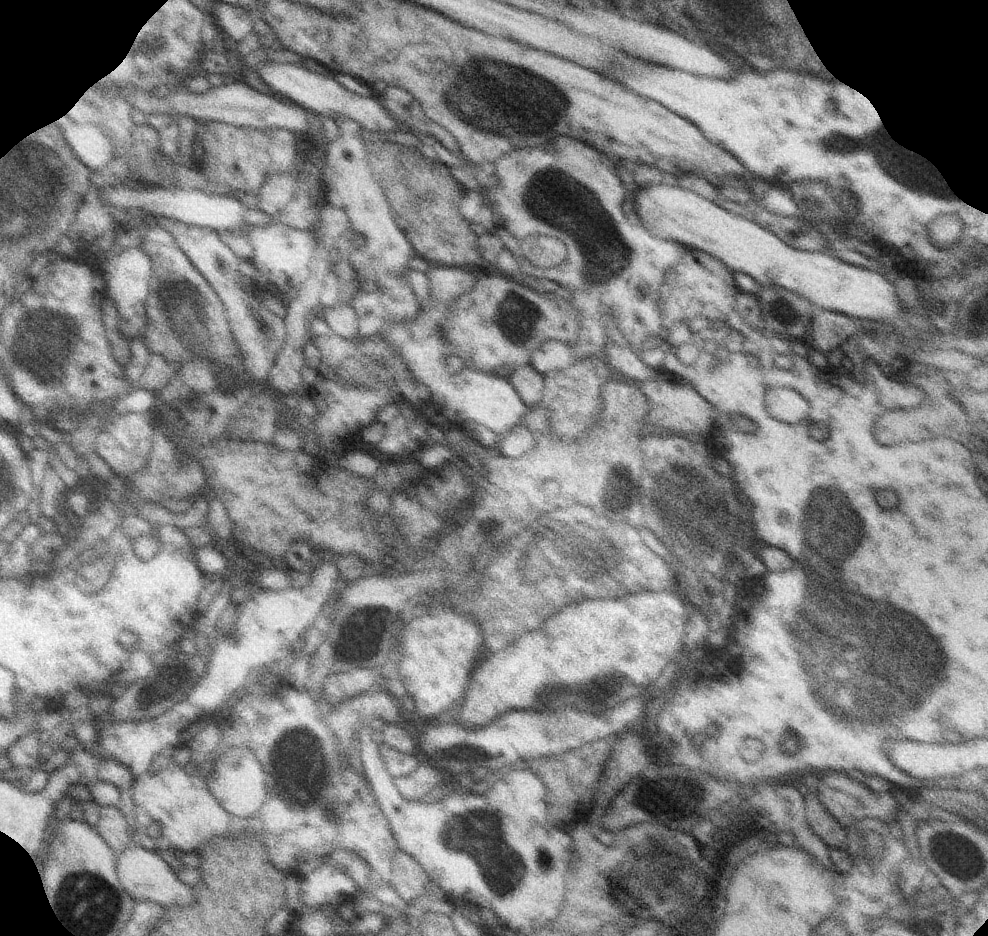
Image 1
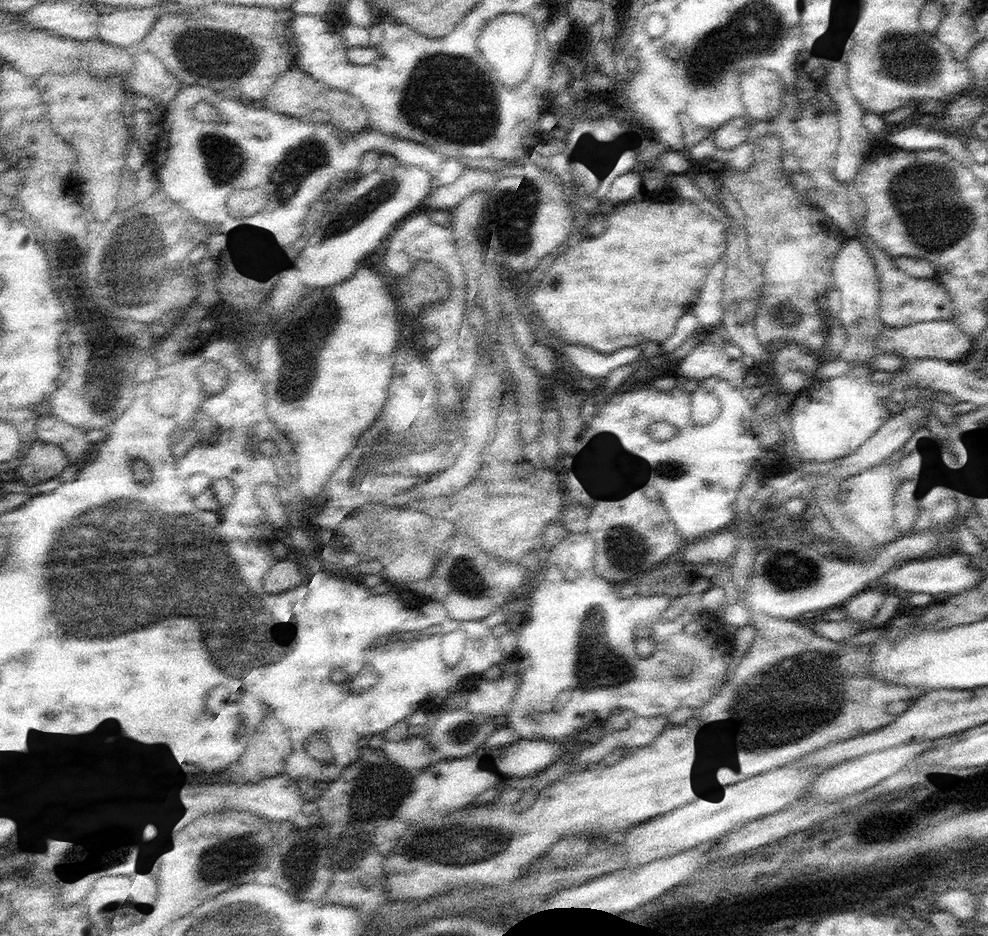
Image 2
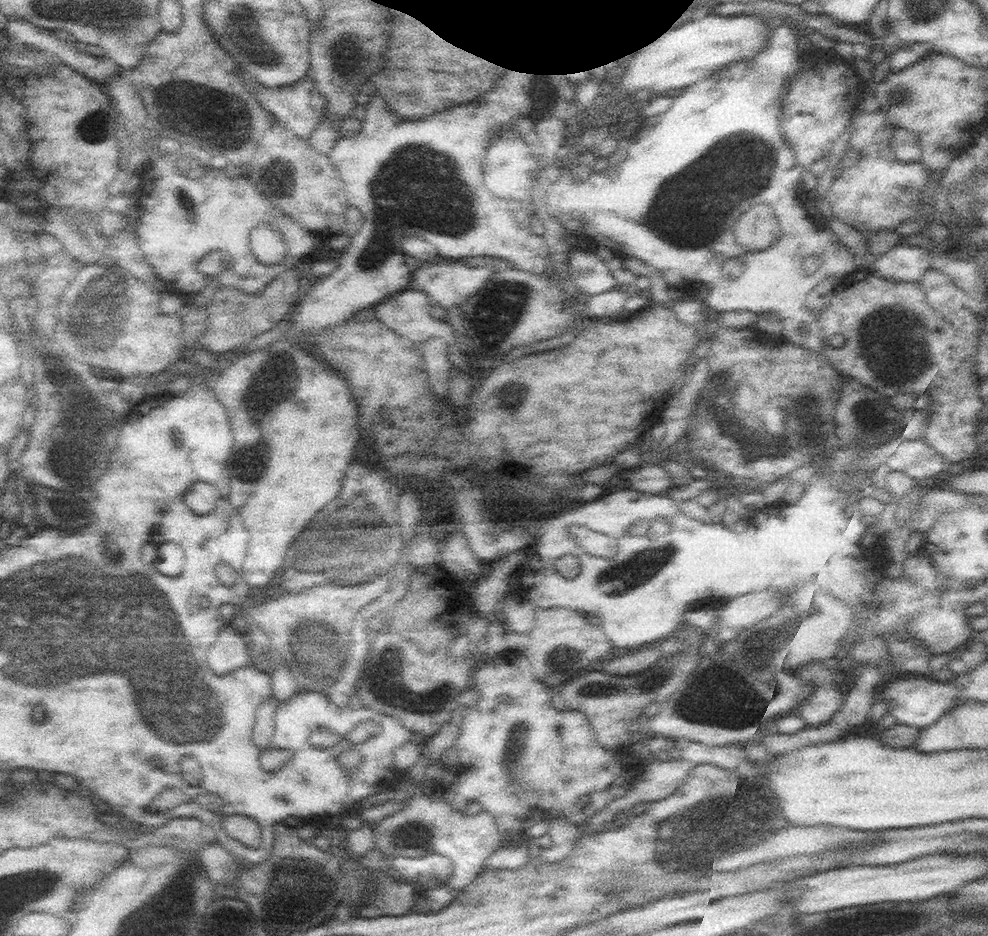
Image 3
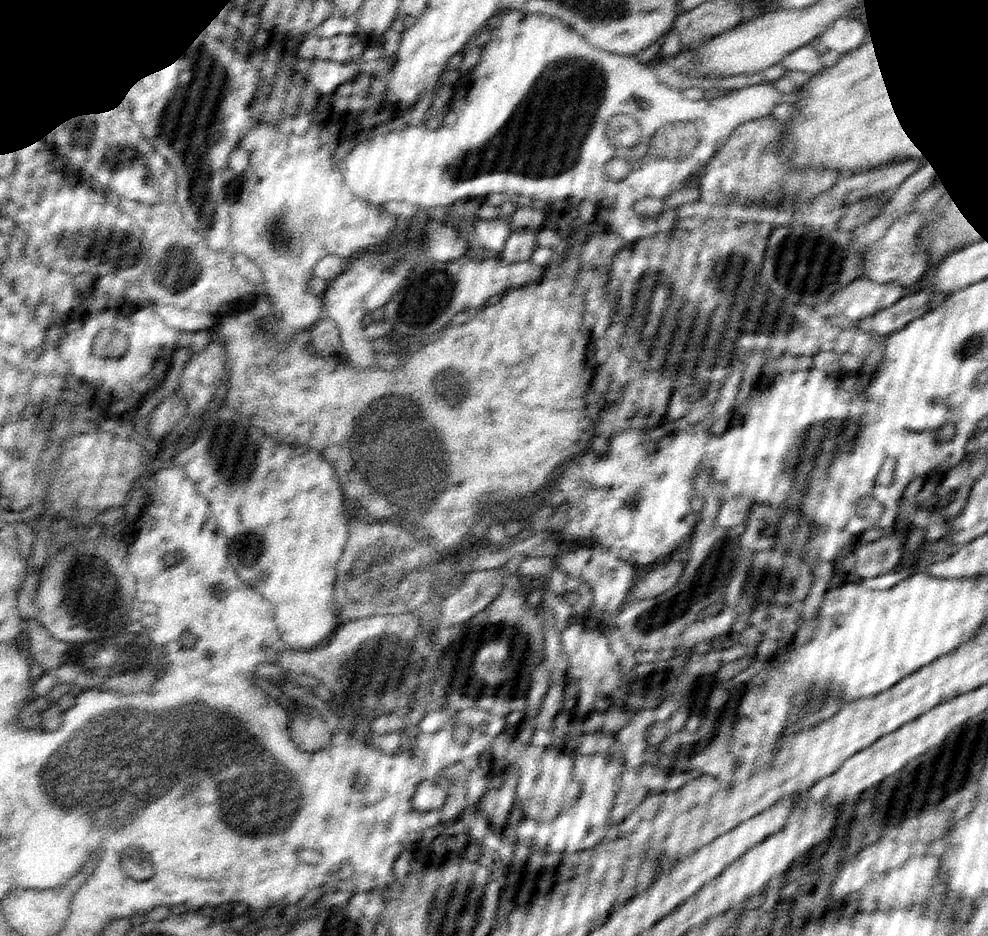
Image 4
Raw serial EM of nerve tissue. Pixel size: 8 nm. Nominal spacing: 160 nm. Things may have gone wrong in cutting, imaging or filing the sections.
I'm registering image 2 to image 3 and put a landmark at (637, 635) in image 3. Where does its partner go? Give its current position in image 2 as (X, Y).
(697, 518)

